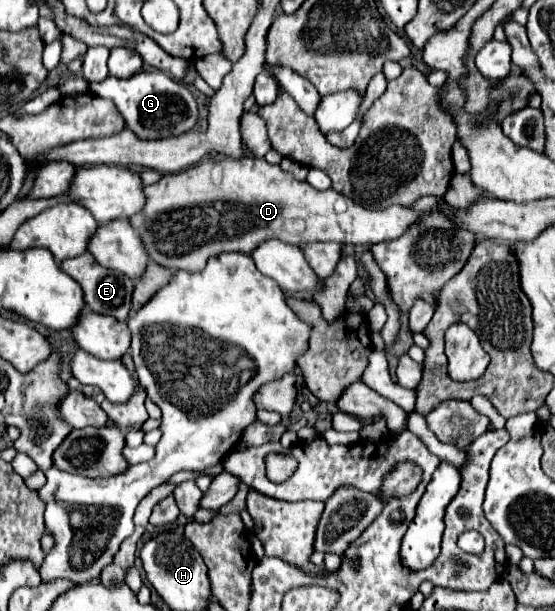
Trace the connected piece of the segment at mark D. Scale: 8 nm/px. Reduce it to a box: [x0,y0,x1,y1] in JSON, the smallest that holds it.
[129,158,435,272]

